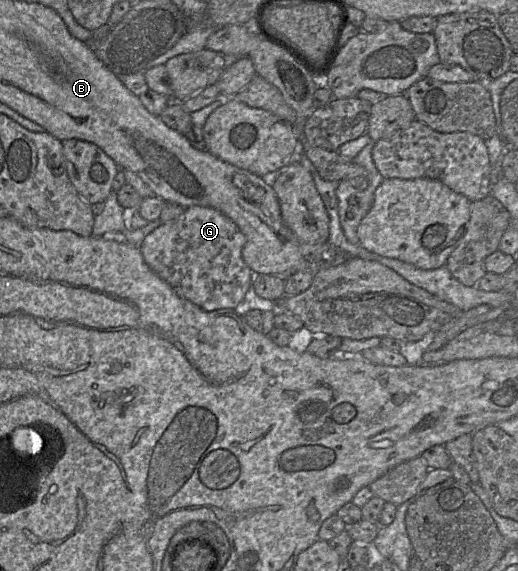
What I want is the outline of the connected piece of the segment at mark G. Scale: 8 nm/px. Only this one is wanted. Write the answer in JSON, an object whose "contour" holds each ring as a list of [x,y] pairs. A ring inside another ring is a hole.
{"contour":[[[193,205],[182,215],[149,233],[139,248],[146,264],[179,296],[205,311],[235,309],[253,283],[253,271],[242,258],[246,239],[238,226],[220,211]]]}

